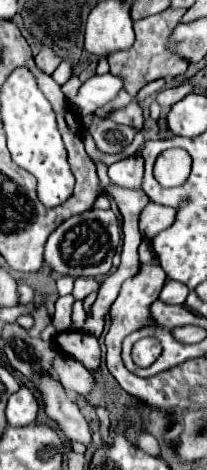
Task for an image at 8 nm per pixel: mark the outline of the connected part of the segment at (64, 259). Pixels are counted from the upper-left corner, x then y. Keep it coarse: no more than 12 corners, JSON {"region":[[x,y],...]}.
{"region":[[113,209],[69,217],[45,243],[45,265],[105,277],[121,241]]}

